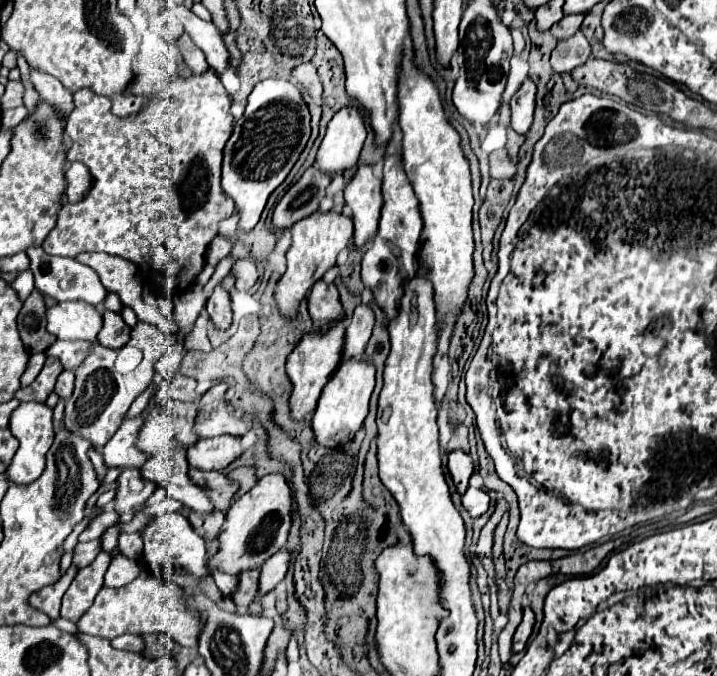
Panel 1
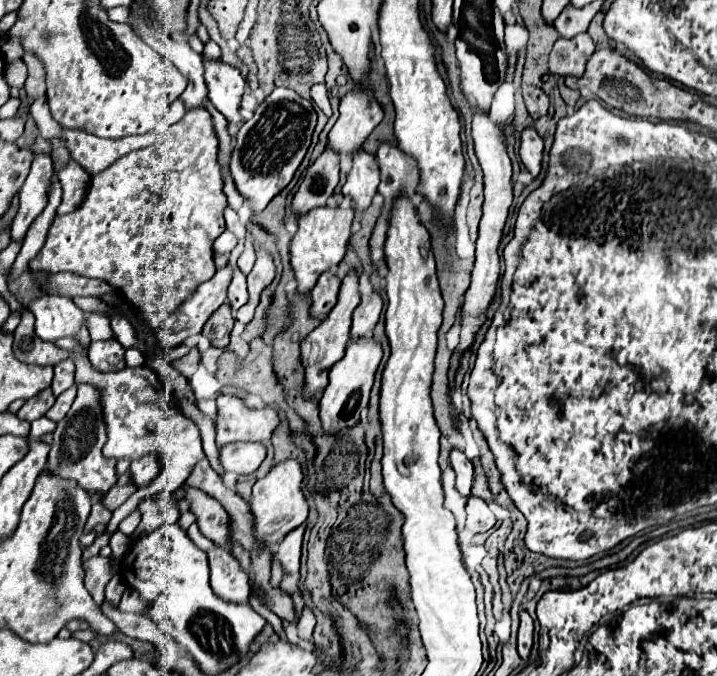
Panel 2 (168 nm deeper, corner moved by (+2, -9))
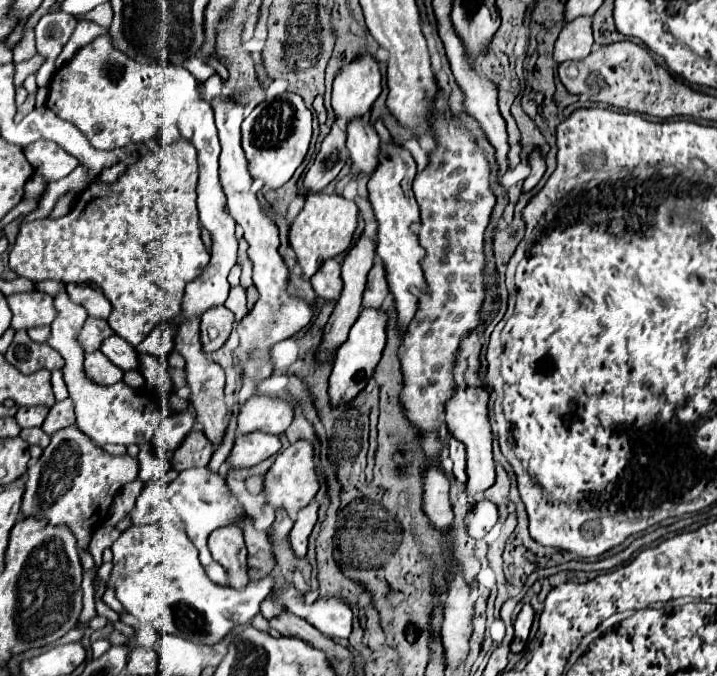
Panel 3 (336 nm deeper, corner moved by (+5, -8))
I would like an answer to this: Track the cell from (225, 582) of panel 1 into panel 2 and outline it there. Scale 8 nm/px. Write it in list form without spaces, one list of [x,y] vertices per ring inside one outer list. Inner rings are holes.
[[[196,523],[188,527],[188,537],[208,555],[212,591],[228,603],[248,601],[248,575],[240,569],[240,563],[230,555],[230,551],[224,547],[220,549],[216,543],[206,539]]]

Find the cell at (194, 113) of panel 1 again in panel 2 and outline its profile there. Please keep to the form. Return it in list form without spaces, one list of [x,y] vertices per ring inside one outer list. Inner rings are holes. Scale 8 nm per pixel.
[[[194,107],[170,127],[170,137],[156,137],[150,147],[122,155],[104,171],[92,175],[84,203],[76,211],[54,219],[46,245],[30,261],[30,269],[50,273],[72,271],[104,279],[124,293],[148,327],[158,329],[200,283],[216,273],[212,243],[226,229],[224,207],[228,207],[228,201],[218,163],[218,137],[212,115],[202,107]]]

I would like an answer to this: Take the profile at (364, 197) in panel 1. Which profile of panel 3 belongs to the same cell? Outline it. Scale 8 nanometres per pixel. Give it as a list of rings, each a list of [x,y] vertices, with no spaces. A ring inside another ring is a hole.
[[[353,118],[353,122],[347,124],[347,148],[351,152],[355,174],[371,174],[377,168],[379,146],[381,140],[369,124],[369,118]]]

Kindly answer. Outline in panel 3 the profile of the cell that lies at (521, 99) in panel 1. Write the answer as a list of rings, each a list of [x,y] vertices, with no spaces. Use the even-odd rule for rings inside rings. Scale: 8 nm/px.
[[[533,152],[533,154],[531,154],[531,174],[529,174],[527,180],[525,180],[523,190],[525,190],[525,192],[533,190],[533,188],[537,186],[537,182],[543,178],[543,174],[545,174],[545,160],[541,158],[539,152]]]

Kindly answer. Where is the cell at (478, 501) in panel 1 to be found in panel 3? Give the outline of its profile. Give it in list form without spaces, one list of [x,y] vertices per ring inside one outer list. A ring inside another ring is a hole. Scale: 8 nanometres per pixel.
[[[481,500],[471,510],[471,522],[469,522],[469,534],[473,538],[483,538],[499,520],[499,510],[493,502]]]

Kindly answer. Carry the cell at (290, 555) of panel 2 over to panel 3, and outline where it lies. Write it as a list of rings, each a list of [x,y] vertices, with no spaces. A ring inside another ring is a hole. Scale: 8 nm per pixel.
[[[313,500],[309,506],[299,510],[295,526],[293,526],[291,534],[289,534],[291,548],[295,550],[295,554],[299,558],[303,558],[307,554],[307,544],[309,544],[309,536],[313,532],[313,526],[317,522],[317,512],[319,512],[319,502],[317,500]]]

